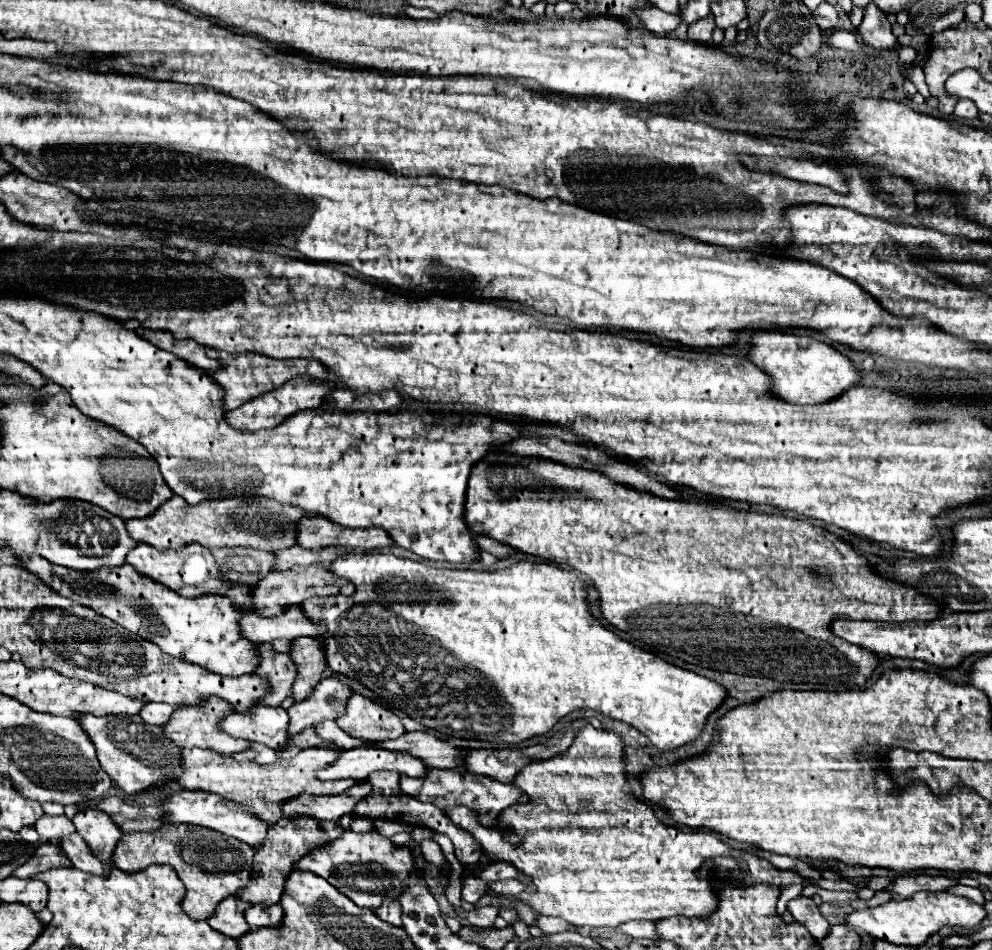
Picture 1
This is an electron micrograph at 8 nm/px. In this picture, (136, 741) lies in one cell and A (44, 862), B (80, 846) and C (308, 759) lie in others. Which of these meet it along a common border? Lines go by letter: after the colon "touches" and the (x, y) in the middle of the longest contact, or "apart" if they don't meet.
A: apart
B: apart
C: touches (182, 764)

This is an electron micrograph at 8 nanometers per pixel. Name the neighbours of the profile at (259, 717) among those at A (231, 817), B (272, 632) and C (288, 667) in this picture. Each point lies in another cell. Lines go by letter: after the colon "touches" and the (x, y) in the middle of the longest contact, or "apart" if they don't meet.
A: apart
B: apart
C: touches (269, 705)

